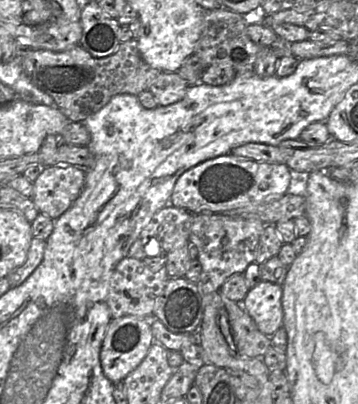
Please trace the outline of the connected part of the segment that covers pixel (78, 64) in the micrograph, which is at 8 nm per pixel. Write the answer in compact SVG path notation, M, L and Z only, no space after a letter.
M134 39L120 42L113 54L103 58L91 56L79 45L60 52L34 49L20 58L27 77L53 98L55 106L71 122L83 122L117 94L137 96L148 90L160 73L142 59Z

